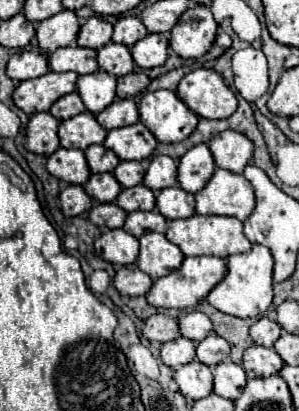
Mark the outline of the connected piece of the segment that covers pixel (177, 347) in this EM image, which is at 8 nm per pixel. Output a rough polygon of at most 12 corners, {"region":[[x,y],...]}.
{"region":[[189,338],[165,342],[161,360],[171,368],[195,358],[195,342]]}

